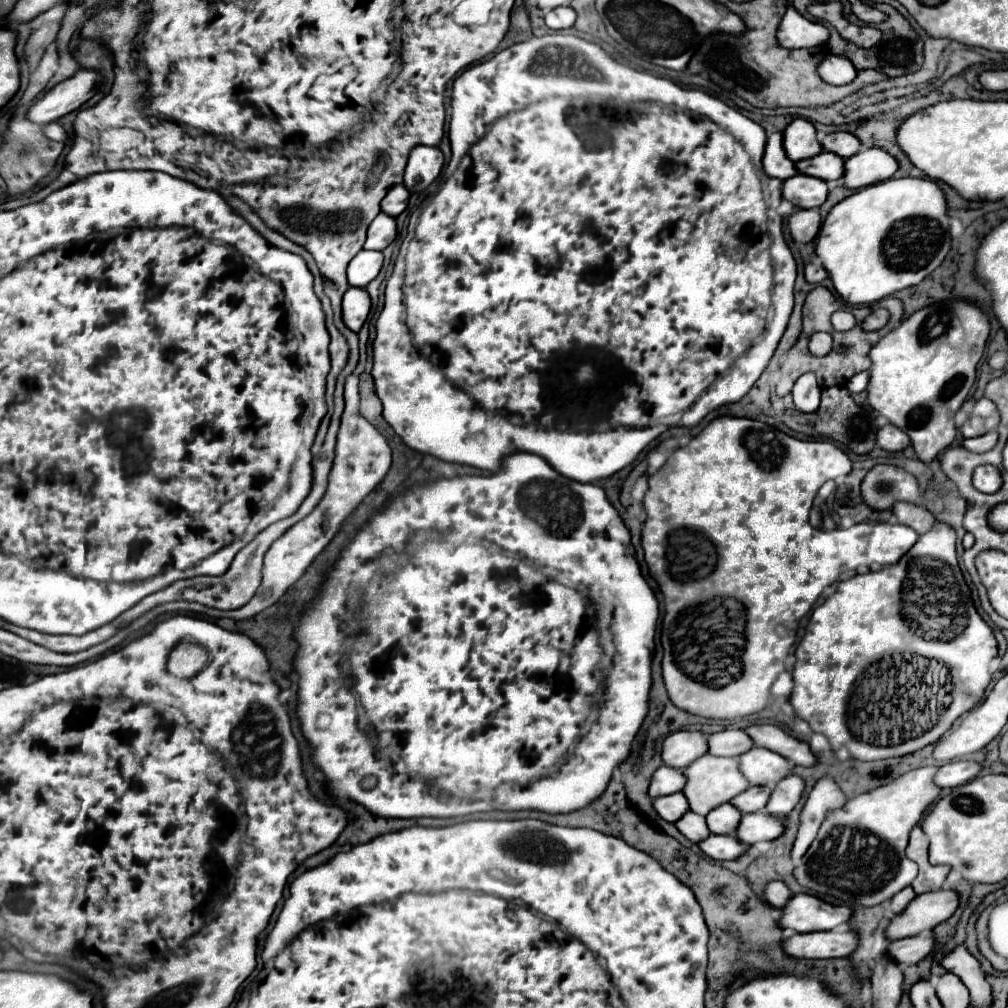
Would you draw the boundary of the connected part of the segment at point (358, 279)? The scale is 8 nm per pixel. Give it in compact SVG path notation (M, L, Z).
M358 252L348 264L348 280L354 288L366 288L382 268L382 252Z

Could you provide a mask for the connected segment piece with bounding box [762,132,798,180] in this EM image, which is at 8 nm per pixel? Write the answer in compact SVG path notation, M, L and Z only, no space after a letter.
M772 132L768 136L766 152L764 152L764 158L762 158L762 168L768 176L780 180L786 180L786 178L790 178L798 172L798 170L794 170L794 162L784 156L780 132Z

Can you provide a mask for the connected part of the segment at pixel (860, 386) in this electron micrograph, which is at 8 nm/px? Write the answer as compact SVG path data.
M862 371L854 375L847 383L847 388L850 393L860 393L864 391L869 382L869 372Z

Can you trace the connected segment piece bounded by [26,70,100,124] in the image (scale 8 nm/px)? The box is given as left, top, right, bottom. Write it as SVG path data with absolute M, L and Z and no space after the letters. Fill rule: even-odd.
M78 70L72 78L56 84L52 90L36 98L26 112L26 118L34 124L48 124L64 114L78 110L94 94L94 84L100 76L92 70Z

